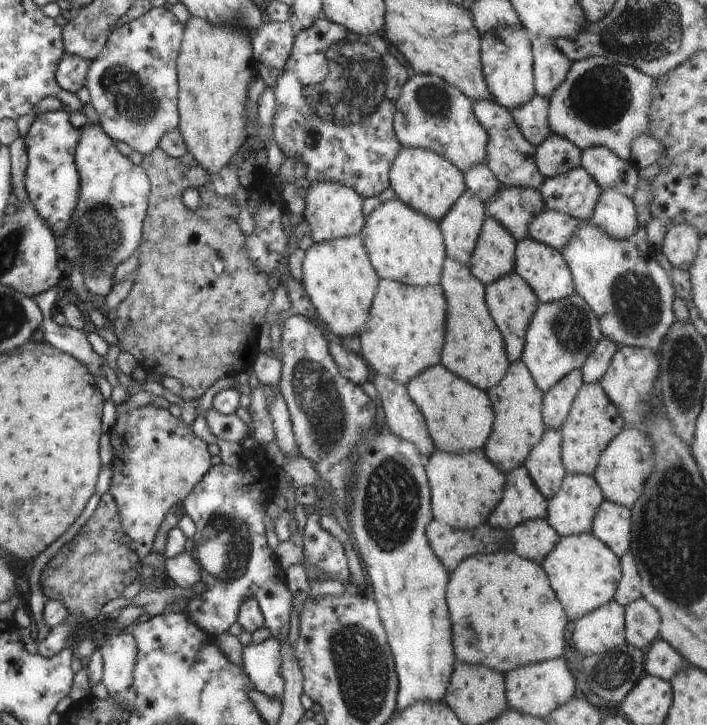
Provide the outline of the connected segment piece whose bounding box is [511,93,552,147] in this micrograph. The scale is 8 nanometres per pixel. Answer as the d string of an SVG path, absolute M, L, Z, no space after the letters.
M534 93L530 102L511 111L520 132L535 147L542 144L552 133L547 119L548 101L549 99Z

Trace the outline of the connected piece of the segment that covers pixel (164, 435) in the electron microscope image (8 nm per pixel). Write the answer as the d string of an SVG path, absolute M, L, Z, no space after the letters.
M118 405L110 436L114 453L111 460L112 485L108 492L116 501L122 528L142 560L150 554L158 528L170 508L182 504L213 466L212 456L206 442L198 438L181 417L176 418L168 409L153 405L130 410L127 414Z

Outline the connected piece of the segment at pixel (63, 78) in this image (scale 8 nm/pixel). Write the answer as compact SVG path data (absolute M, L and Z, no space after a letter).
M64 52L64 56L58 62L56 70L56 82L62 90L76 93L86 84L89 61L82 56L72 56Z

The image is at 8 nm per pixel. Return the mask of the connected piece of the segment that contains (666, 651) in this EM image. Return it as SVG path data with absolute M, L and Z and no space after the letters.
M660 638L645 650L646 674L661 678L666 682L670 682L686 664L683 656L676 652L668 642Z

